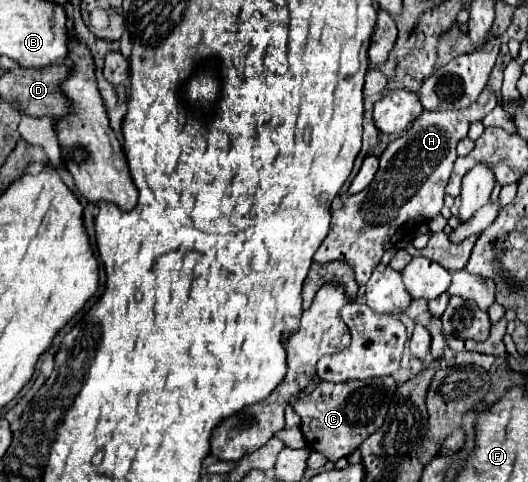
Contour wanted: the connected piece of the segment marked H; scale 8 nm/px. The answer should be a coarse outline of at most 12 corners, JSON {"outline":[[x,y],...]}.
{"outline":[[496,104],[422,112],[344,194],[314,262],[366,284],[440,214],[456,144]]}

